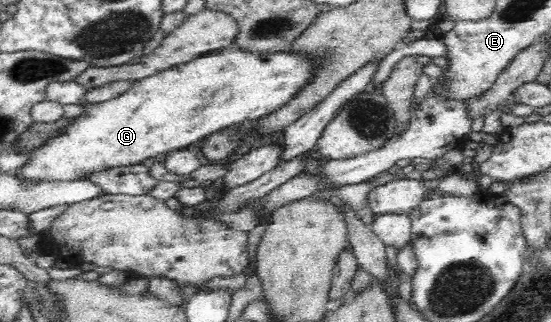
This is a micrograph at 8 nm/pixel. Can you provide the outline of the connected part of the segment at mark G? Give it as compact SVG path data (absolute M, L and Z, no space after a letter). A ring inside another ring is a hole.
M237 42L232 43L185 64L132 81L119 97L101 105L85 105L85 112L77 117L77 121L71 127L65 127L63 135L35 149L31 153L31 163L17 173L35 178L81 178L87 170L137 163L161 153L194 146L196 141L221 128L243 121L259 120L289 105L332 63L329 55L331 52L327 50L313 54L293 48L257 52L241 48Z

